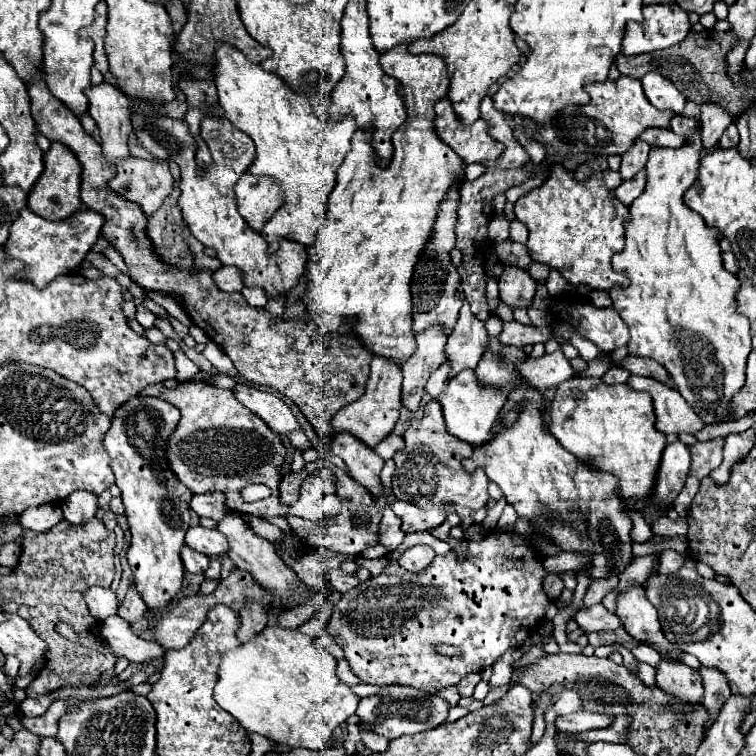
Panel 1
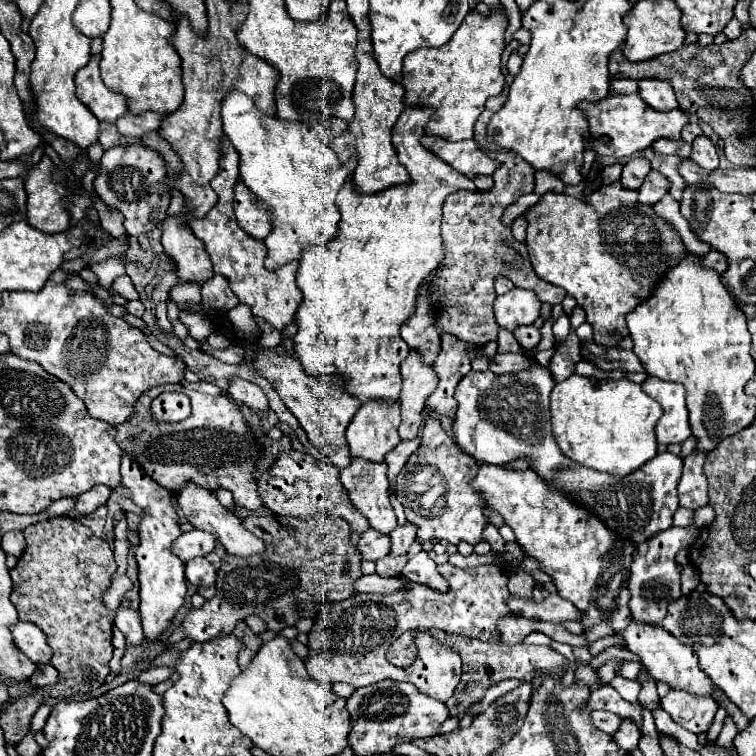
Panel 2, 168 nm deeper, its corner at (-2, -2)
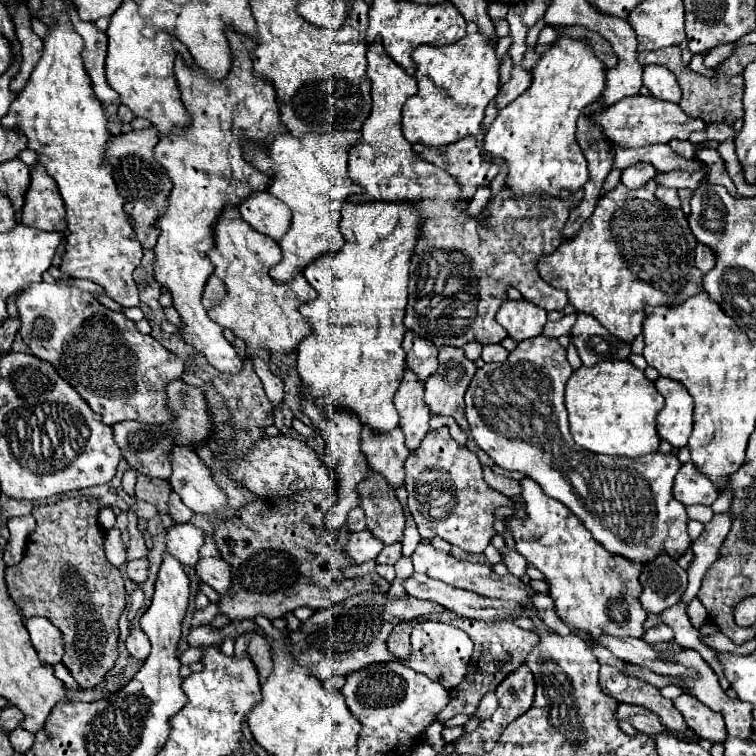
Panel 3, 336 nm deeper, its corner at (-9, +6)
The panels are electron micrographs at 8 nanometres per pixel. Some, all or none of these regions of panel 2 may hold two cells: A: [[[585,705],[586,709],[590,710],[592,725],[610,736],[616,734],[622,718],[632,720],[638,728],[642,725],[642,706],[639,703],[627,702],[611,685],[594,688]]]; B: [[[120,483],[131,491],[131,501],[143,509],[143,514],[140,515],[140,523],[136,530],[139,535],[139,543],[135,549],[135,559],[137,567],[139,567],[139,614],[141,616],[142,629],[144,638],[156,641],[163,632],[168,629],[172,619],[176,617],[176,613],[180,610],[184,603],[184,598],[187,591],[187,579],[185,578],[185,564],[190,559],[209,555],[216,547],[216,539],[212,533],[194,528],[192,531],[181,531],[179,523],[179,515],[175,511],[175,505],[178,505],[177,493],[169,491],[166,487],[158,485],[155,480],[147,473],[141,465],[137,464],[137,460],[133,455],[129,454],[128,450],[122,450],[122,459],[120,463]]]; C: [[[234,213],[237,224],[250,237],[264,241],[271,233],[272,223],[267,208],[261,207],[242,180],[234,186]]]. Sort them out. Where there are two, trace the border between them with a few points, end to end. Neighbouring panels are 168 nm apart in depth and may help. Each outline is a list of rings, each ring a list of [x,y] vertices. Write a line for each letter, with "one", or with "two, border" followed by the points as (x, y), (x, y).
A: two, border (590, 712), (596, 709), (604, 709), (615, 712), (621, 718)
B: two, border (183, 533), (172, 543), (171, 549), (185, 563)
C: one

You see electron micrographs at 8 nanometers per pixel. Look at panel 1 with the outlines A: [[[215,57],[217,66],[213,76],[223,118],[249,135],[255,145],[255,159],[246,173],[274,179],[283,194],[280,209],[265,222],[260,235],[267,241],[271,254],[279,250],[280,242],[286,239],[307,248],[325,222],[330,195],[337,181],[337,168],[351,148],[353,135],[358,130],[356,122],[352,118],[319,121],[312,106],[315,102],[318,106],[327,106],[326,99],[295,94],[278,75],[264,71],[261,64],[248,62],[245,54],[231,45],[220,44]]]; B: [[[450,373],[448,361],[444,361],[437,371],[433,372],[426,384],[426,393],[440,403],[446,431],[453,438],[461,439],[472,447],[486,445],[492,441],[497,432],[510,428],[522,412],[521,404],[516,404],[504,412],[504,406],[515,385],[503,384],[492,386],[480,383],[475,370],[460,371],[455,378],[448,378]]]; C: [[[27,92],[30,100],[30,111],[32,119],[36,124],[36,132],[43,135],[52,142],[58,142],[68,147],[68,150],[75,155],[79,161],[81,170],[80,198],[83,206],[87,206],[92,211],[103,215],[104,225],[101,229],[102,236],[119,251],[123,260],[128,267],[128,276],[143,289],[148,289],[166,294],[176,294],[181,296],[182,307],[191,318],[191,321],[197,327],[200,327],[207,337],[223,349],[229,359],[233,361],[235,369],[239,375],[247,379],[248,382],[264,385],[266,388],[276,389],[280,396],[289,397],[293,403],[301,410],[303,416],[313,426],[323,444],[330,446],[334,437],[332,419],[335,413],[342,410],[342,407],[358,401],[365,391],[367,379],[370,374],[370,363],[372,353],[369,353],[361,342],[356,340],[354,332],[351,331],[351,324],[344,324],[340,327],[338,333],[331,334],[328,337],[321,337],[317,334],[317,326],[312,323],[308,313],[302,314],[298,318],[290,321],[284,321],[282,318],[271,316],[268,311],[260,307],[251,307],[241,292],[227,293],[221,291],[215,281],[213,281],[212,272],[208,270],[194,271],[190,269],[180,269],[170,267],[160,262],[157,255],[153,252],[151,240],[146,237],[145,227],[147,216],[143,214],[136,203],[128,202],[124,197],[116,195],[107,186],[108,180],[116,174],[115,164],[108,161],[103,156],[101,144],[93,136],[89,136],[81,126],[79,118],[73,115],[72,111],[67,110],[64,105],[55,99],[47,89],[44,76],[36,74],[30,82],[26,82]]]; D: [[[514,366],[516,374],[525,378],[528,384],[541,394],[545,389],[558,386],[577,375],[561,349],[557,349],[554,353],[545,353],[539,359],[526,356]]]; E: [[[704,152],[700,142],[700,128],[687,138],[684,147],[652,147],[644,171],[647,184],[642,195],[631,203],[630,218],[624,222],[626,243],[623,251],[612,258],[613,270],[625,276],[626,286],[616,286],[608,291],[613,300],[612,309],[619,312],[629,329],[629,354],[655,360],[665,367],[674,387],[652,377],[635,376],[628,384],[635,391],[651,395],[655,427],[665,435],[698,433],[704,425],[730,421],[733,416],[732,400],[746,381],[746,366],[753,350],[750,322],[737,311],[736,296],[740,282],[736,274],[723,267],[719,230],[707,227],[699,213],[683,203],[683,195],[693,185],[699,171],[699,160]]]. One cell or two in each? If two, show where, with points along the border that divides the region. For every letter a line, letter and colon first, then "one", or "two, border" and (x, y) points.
A: one
B: one
C: one
D: one
E: two, border (675, 387), (689, 406), (704, 424)

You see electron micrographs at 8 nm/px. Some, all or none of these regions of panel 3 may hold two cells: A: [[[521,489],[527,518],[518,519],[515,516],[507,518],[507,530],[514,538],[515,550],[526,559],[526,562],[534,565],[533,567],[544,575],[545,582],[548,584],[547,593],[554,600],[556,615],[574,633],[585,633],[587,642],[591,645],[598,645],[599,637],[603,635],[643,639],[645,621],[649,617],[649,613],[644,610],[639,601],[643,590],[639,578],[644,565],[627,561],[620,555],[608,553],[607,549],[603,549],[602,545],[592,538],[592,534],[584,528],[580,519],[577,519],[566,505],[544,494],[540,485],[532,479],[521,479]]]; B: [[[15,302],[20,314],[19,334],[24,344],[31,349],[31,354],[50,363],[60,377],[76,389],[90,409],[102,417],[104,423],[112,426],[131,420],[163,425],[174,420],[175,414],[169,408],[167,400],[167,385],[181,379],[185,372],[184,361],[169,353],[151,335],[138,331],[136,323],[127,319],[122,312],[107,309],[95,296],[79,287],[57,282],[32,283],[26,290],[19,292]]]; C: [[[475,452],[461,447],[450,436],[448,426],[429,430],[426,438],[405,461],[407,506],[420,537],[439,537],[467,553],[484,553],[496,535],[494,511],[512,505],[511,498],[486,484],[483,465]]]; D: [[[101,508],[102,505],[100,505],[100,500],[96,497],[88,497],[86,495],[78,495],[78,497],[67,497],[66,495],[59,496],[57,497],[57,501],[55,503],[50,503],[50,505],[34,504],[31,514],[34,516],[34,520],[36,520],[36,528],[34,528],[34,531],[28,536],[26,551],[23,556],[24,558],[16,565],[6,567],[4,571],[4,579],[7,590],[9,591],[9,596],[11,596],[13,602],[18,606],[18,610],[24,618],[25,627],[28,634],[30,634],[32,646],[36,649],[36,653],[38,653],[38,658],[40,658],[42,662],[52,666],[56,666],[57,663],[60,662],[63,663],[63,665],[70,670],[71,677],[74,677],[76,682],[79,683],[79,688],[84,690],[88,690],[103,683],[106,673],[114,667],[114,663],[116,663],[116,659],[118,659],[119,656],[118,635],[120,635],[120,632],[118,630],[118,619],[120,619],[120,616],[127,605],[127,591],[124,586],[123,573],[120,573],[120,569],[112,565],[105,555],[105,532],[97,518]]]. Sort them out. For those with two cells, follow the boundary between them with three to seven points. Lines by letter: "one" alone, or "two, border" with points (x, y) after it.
A: one
B: one
C: one
D: two, border (24, 620), (37, 615), (45, 616), (59, 630), (64, 645), (61, 661)

